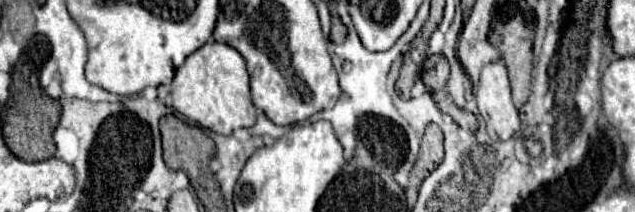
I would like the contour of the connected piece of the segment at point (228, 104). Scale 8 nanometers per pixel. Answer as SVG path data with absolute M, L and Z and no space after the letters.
M206 42L176 70L174 80L168 86L158 86L158 98L192 122L208 128L216 134L232 134L236 128L248 128L256 122L256 108L250 98L250 78L246 62L228 44Z

